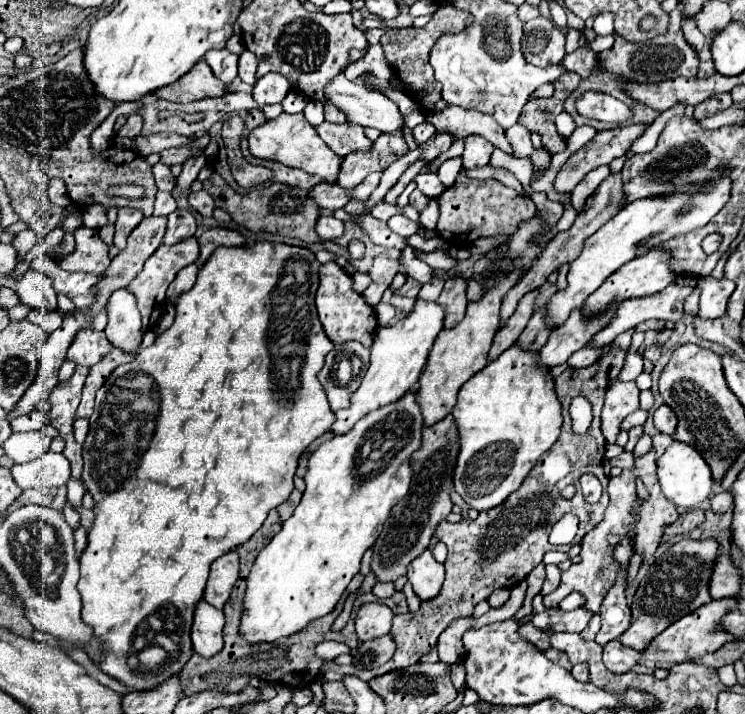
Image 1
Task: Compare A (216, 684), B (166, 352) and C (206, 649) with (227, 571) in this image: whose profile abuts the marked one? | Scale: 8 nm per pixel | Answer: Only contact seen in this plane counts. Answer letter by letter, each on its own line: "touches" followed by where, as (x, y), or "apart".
A: touches (236, 579)
B: touches (209, 570)
C: touches (212, 605)

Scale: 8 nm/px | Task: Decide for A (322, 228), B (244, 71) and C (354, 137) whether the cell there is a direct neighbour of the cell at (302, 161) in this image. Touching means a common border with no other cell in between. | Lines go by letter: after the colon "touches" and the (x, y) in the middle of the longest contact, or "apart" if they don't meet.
A: apart
B: apart
C: touches (327, 144)

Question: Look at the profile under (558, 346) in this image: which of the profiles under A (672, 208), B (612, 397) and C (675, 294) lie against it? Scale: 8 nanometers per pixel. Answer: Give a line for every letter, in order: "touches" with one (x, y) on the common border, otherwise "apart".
A: touches (567, 318)
B: apart
C: touches (604, 325)

